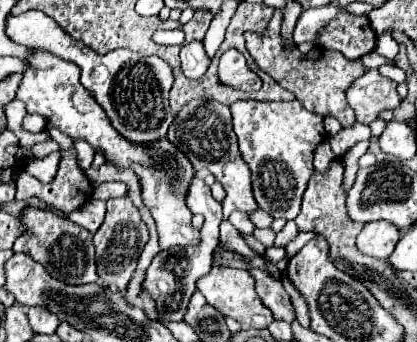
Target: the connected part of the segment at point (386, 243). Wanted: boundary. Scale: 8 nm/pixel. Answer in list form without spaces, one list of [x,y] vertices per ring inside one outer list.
[[[386,220],[368,222],[358,234],[356,246],[362,254],[368,254],[378,260],[386,260],[400,240],[400,230]]]

